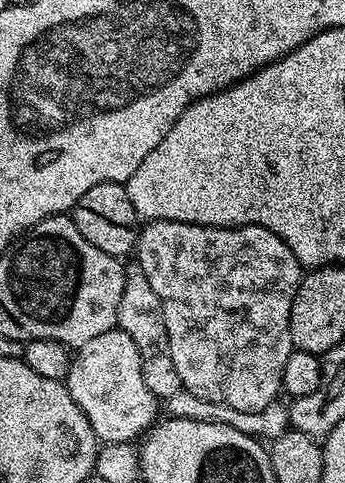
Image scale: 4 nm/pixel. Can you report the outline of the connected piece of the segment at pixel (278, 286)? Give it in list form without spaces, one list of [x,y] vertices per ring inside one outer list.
[[[158,220],[148,222],[145,227],[145,230],[143,228],[139,231],[136,239],[134,257],[136,256],[135,261],[142,268],[142,272],[146,272],[150,288],[154,288],[154,292],[158,292],[158,300],[162,300],[170,356],[174,360],[174,368],[178,368],[181,387],[204,402],[213,402],[216,406],[229,406],[240,414],[256,414],[259,410],[266,409],[276,397],[281,397],[284,388],[282,372],[286,372],[286,360],[290,360],[294,349],[290,336],[290,308],[300,287],[302,277],[300,261],[277,234],[261,226],[199,226],[189,222]]]

